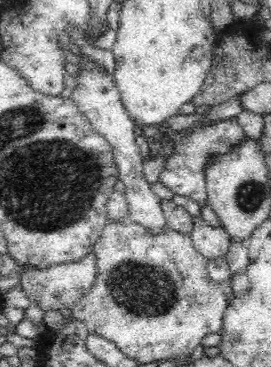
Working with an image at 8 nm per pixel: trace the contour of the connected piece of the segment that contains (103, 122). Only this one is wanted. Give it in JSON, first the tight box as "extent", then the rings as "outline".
{"extent":[72,61,166,236],"outline":[[[92,61],[80,63],[82,75],[78,77],[78,87],[72,89],[72,100],[78,107],[80,113],[92,124],[94,131],[106,138],[112,146],[113,158],[119,171],[119,179],[125,185],[125,196],[127,199],[129,214],[127,221],[138,224],[139,227],[146,228],[148,235],[157,236],[166,229],[166,218],[164,217],[161,201],[151,190],[151,183],[144,176],[143,163],[145,159],[140,154],[140,147],[134,141],[138,135],[134,121],[127,116],[126,109],[123,109],[121,91],[116,89],[116,83],[112,81],[112,76],[98,67]]]}

